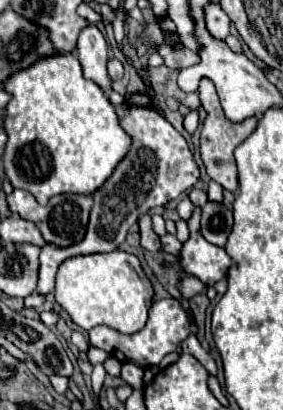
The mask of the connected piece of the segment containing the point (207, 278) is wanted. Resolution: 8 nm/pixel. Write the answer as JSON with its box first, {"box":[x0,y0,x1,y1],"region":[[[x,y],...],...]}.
{"box":[180,207,234,287],"region":[[[200,207],[194,209],[194,215],[188,219],[188,227],[190,227],[190,239],[184,243],[180,253],[182,269],[190,275],[196,275],[206,287],[212,287],[216,281],[226,277],[234,261],[222,247],[216,247],[202,237]]]}

